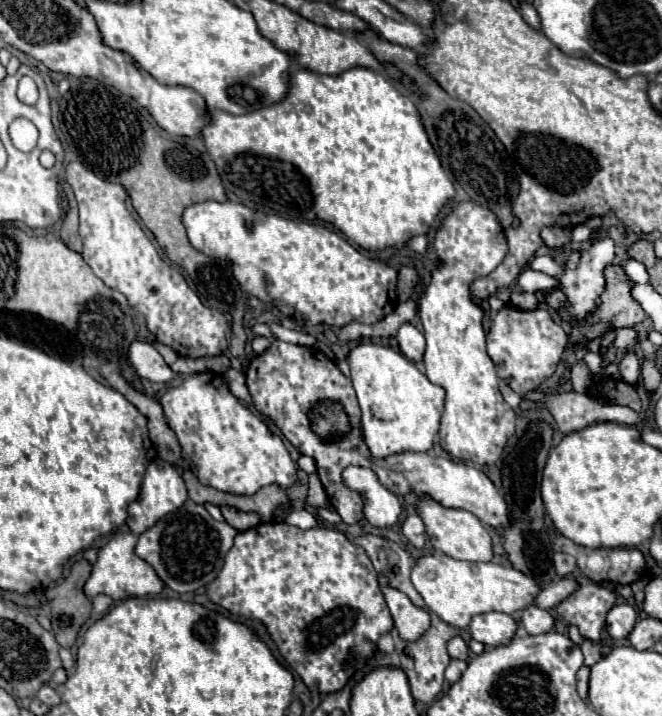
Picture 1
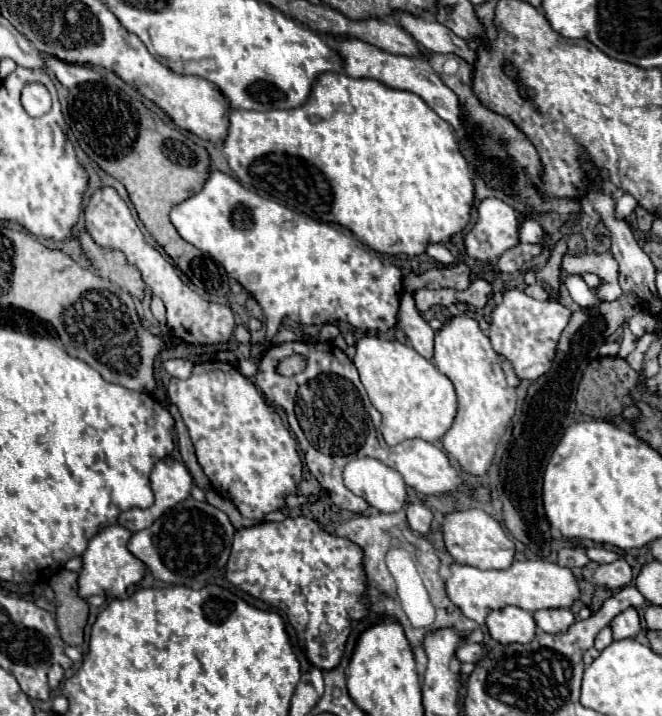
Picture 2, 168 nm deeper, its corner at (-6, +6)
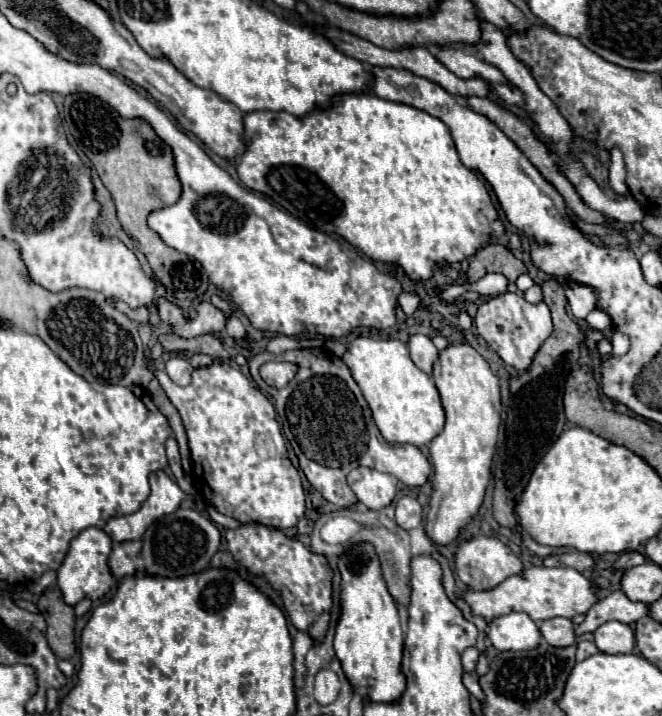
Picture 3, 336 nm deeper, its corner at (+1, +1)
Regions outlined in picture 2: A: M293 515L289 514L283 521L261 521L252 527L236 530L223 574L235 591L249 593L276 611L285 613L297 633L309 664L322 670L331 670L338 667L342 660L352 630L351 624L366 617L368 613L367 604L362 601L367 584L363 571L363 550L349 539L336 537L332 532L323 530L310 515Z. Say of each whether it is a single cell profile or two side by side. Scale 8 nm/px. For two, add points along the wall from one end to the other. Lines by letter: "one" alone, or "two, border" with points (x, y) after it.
A: one

